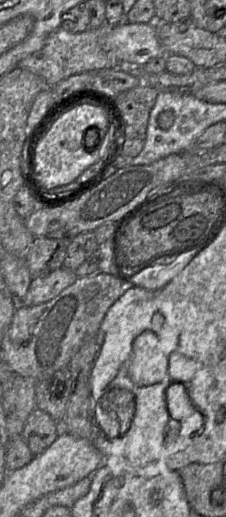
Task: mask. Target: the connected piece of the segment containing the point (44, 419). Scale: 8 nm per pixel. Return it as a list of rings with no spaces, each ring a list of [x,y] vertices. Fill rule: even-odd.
[[[35,408],[27,418],[21,436],[33,456],[39,455],[57,439],[56,421]]]

